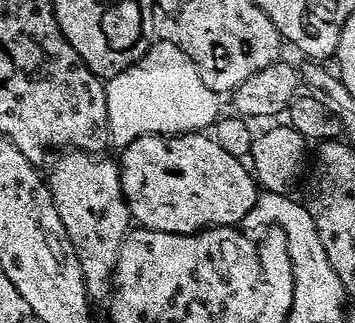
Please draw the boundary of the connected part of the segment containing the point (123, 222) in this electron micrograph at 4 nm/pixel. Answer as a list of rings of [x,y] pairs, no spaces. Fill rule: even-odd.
[[[66,151],[61,154],[54,174],[49,174],[48,184],[56,207],[60,211],[60,219],[64,219],[64,227],[68,227],[68,235],[76,247],[80,265],[86,279],[89,296],[93,299],[105,300],[110,293],[115,268],[119,263],[120,251],[126,242],[126,237],[132,229],[130,205],[126,199],[124,188],[124,173],[120,165],[109,155]]]

